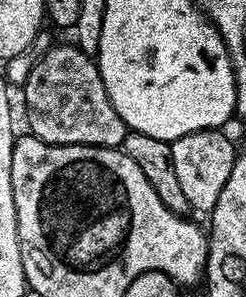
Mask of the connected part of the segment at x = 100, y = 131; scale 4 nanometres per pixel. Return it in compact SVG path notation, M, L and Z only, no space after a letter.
M76 45L53 47L23 81L31 135L55 145L91 145L120 148L125 142L127 128L123 117L115 113L111 97L103 85L94 56Z

